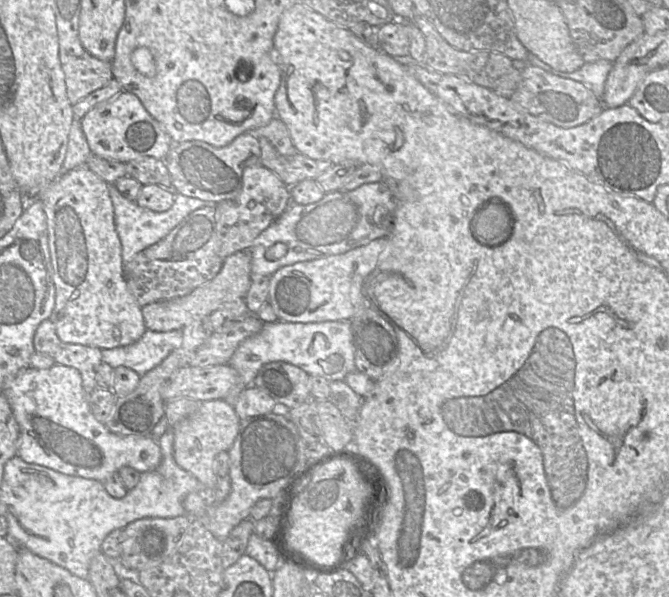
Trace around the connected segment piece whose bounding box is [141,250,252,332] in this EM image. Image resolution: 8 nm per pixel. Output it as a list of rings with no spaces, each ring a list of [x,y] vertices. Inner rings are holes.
[[[250,250],[236,252],[225,259],[221,270],[212,280],[188,295],[143,306],[141,310],[146,328],[155,332],[182,330],[196,320],[208,317],[225,304],[244,299],[251,284],[251,264]]]

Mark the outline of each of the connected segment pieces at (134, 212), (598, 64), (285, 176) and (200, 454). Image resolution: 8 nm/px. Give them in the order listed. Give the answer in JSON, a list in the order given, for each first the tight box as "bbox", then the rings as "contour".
[{"bbox":[109,184,211,263],"contour":[[[115,184],[109,185],[109,192],[114,207],[115,227],[121,242],[124,263],[131,261],[139,252],[166,237],[190,213],[211,204],[198,198],[175,193],[174,203],[169,210],[154,212],[139,206],[135,200],[125,198],[117,190]]]},{"bbox":[553,60,613,100],"contour":[[[608,60],[585,62],[581,68],[574,72],[562,72],[561,76],[554,73],[553,75],[580,82],[602,100],[612,66],[613,62]]]},{"bbox":[258,137,333,187],"contour":[[[258,137],[258,139],[261,147],[261,157],[259,163],[276,173],[289,187],[306,179],[315,180],[322,173],[329,170],[333,165],[330,161],[313,160],[299,152],[291,156],[281,155],[266,138]]]},{"bbox":[171,399,240,490],"contour":[[[224,399],[202,402],[194,414],[171,427],[174,436],[173,458],[176,464],[192,474],[206,489],[214,490],[218,482],[215,459],[220,452],[228,451],[233,445],[239,423],[240,418]]]}]

